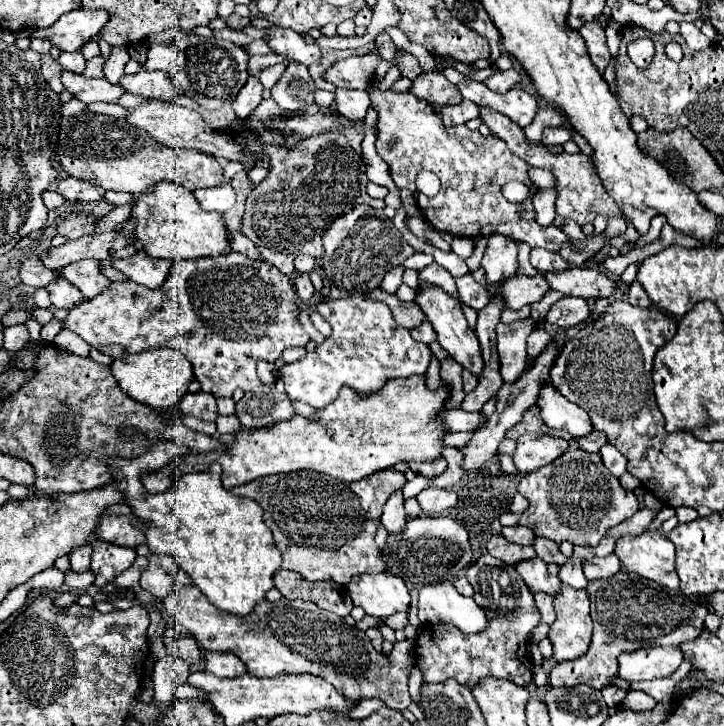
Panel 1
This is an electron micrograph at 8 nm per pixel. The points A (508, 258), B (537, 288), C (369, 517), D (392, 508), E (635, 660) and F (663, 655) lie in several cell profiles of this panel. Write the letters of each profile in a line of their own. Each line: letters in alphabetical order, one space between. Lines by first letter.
A
B
C
D
E F

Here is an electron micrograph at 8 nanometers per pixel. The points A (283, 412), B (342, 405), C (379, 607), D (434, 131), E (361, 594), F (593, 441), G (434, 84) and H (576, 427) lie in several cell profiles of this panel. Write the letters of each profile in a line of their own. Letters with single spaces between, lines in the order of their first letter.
A
B
C E
D
F
G
H

